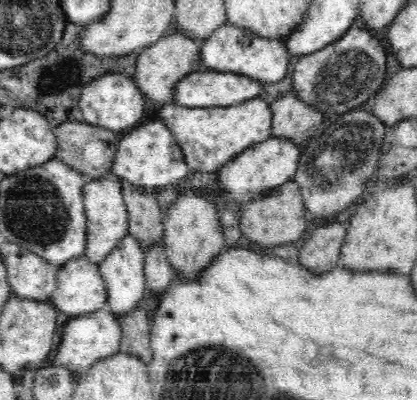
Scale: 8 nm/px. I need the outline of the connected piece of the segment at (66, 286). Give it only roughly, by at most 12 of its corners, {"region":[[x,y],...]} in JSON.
{"region":[[85,253],[56,268],[50,303],[70,318],[98,311],[108,295]]}

